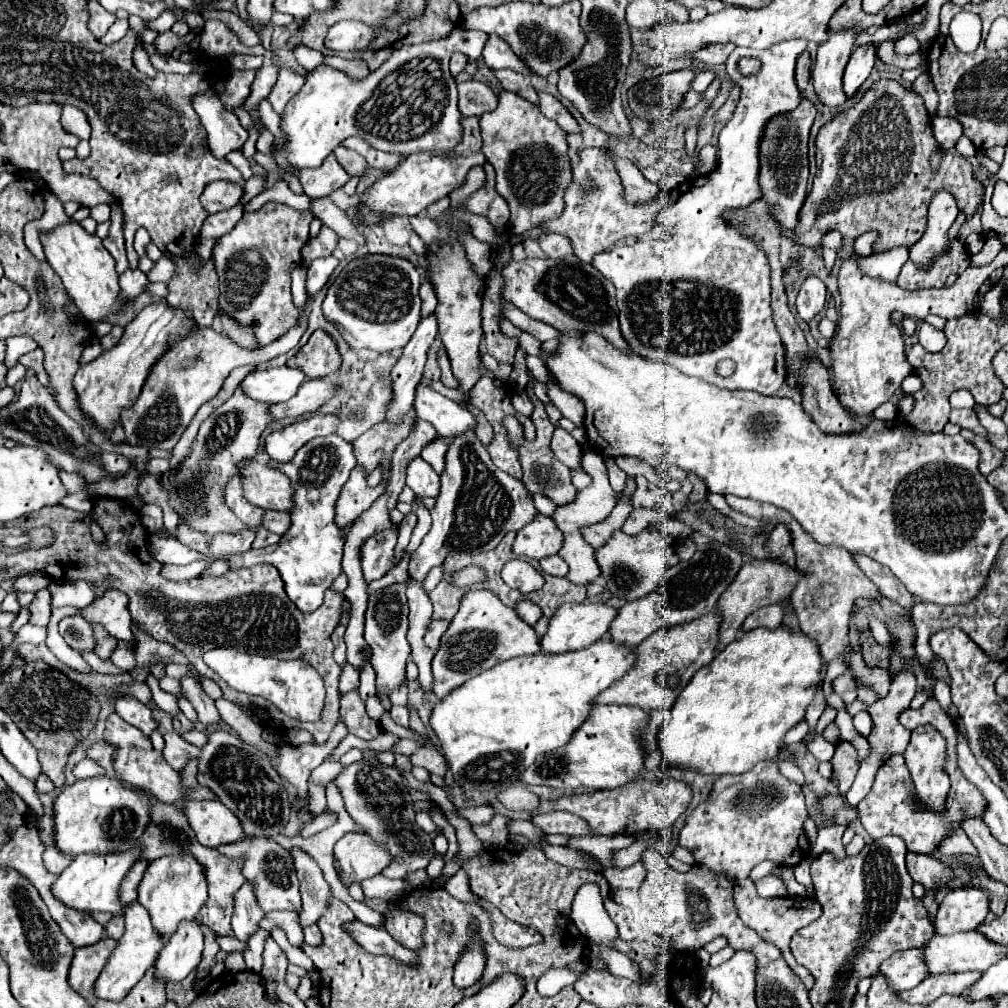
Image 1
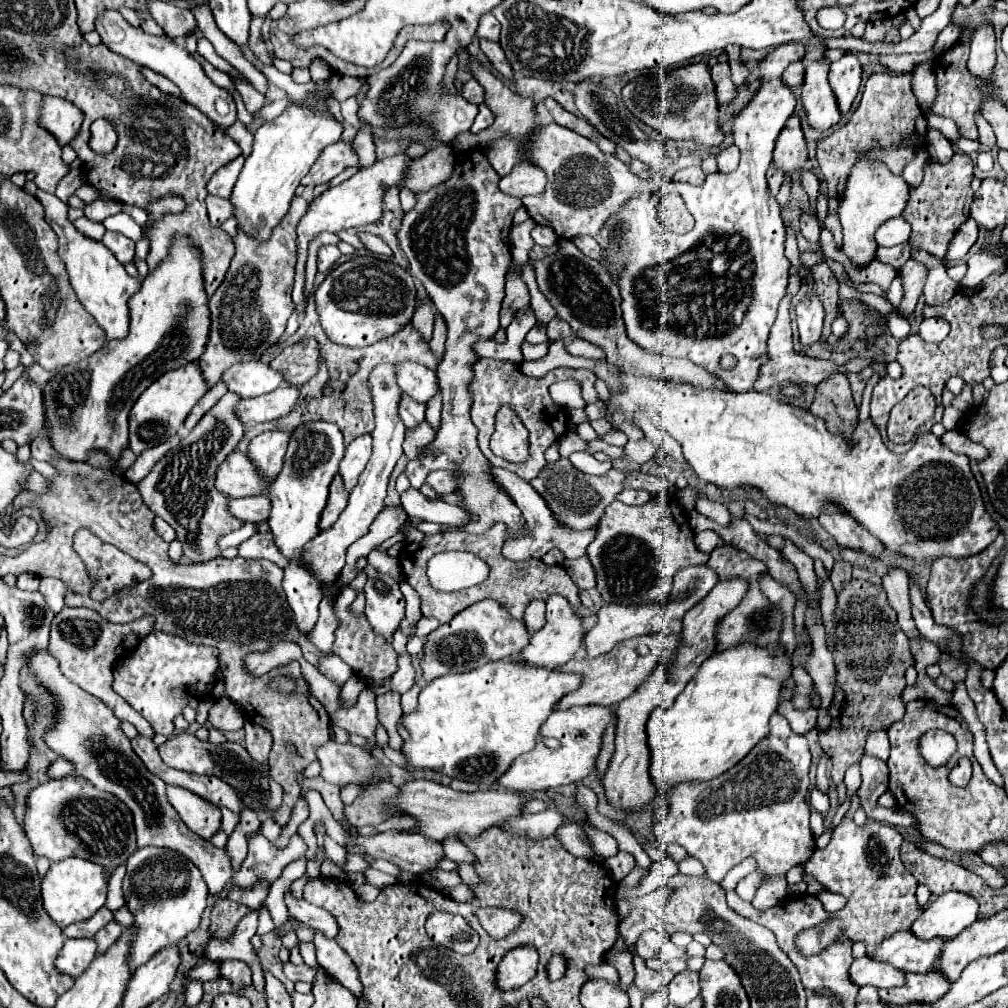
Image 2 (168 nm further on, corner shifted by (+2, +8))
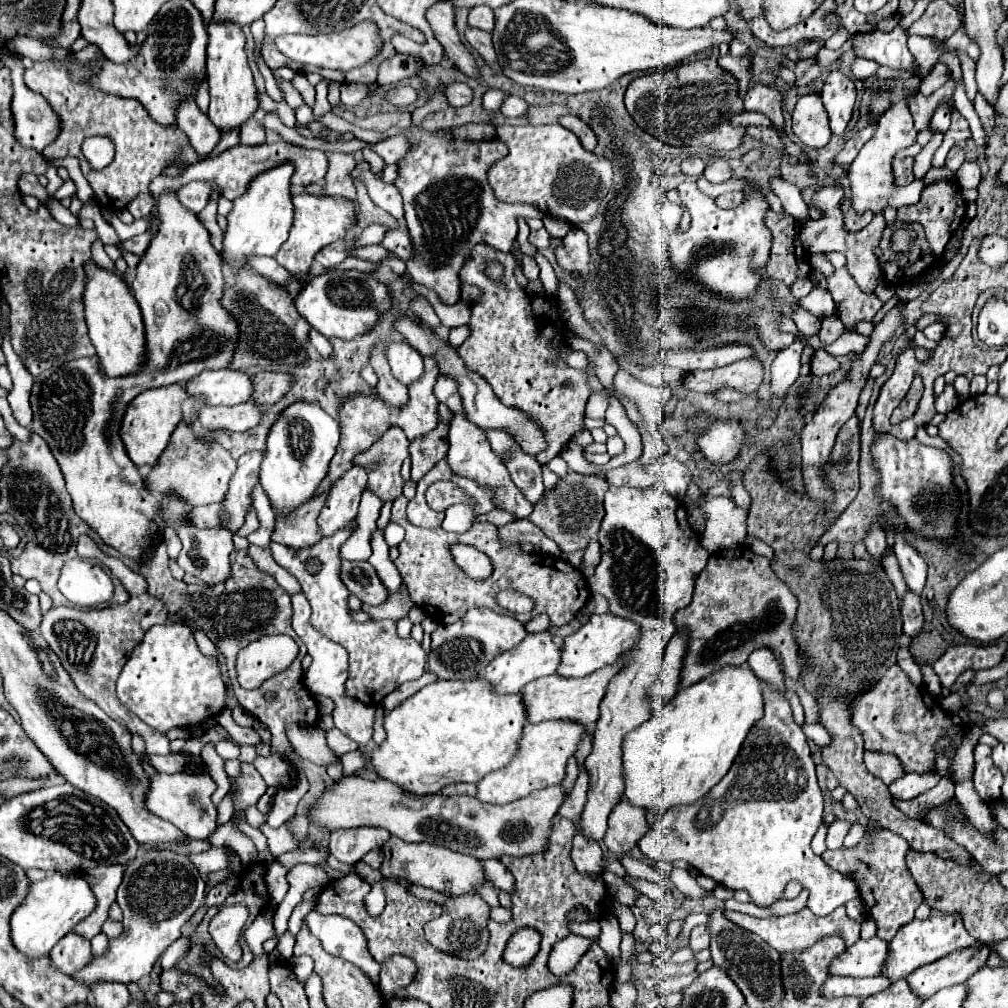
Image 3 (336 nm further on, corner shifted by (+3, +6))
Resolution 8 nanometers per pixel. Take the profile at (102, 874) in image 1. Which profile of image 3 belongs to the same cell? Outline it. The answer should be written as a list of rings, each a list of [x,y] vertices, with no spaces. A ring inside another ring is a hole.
[[[53,872],[41,882],[33,882],[27,900],[11,916],[11,940],[23,954],[39,956],[47,954],[65,934],[69,934],[91,910],[95,910],[97,898],[91,892],[87,880],[77,872]]]

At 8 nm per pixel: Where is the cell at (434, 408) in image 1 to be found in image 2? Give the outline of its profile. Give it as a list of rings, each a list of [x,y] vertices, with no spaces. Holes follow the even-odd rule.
[[[398,362],[396,364],[396,380],[402,392],[412,396],[416,402],[426,404],[438,390],[436,372],[418,362]]]

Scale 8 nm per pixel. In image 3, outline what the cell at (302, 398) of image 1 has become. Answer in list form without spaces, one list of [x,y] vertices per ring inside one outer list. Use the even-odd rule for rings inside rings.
[[[243,402],[239,406],[205,406],[199,414],[203,428],[225,428],[231,432],[245,432],[255,428],[263,418],[263,406],[257,402]]]

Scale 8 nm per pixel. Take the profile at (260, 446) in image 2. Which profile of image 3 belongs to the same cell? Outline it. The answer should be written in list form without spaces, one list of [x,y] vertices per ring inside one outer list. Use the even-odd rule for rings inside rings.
[[[245,452],[237,462],[239,468],[231,478],[231,486],[227,492],[227,500],[223,500],[223,510],[225,510],[225,518],[227,522],[223,524],[225,528],[237,532],[239,526],[245,522],[245,516],[253,504],[253,490],[259,484],[259,470],[261,470],[261,462],[263,462],[263,452]]]

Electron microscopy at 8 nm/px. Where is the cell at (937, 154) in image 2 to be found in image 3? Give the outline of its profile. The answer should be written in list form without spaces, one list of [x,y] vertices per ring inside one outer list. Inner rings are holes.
[[[953,146],[953,148],[949,150],[949,154],[947,154],[945,168],[947,168],[947,170],[953,170],[953,172],[957,172],[957,170],[959,170],[959,166],[963,164],[963,160],[965,160],[963,148],[961,148],[961,146]]]

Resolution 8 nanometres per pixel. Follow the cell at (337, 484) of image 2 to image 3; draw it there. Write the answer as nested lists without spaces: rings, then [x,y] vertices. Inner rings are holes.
[[[323,492],[323,494],[317,494],[311,502],[307,502],[307,506],[303,506],[303,510],[295,514],[295,518],[287,518],[287,522],[283,522],[283,518],[277,518],[277,526],[271,534],[271,540],[291,548],[311,546],[319,542],[321,530],[317,524],[317,516],[325,506],[325,502],[327,502],[327,494]]]

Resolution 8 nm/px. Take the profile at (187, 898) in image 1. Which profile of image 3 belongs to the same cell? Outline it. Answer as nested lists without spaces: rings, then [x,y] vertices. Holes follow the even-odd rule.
[[[157,848],[141,850],[137,854],[137,858],[131,864],[127,864],[123,882],[117,890],[117,904],[123,910],[123,934],[109,942],[107,956],[93,960],[83,970],[79,970],[73,978],[87,986],[93,982],[123,982],[123,984],[134,982],[143,992],[146,992],[151,984],[150,974],[153,964],[161,958],[161,954],[167,950],[167,946],[171,946],[181,936],[183,926],[201,908],[203,894],[205,894],[205,880],[199,874],[197,866],[189,860],[189,856],[175,854],[173,850],[157,850]]]

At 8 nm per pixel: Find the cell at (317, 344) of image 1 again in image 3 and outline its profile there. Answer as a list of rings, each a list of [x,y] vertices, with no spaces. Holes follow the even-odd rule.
[[[259,372],[253,378],[253,382],[255,382],[253,400],[259,404],[275,404],[289,392],[293,378],[287,372]]]

